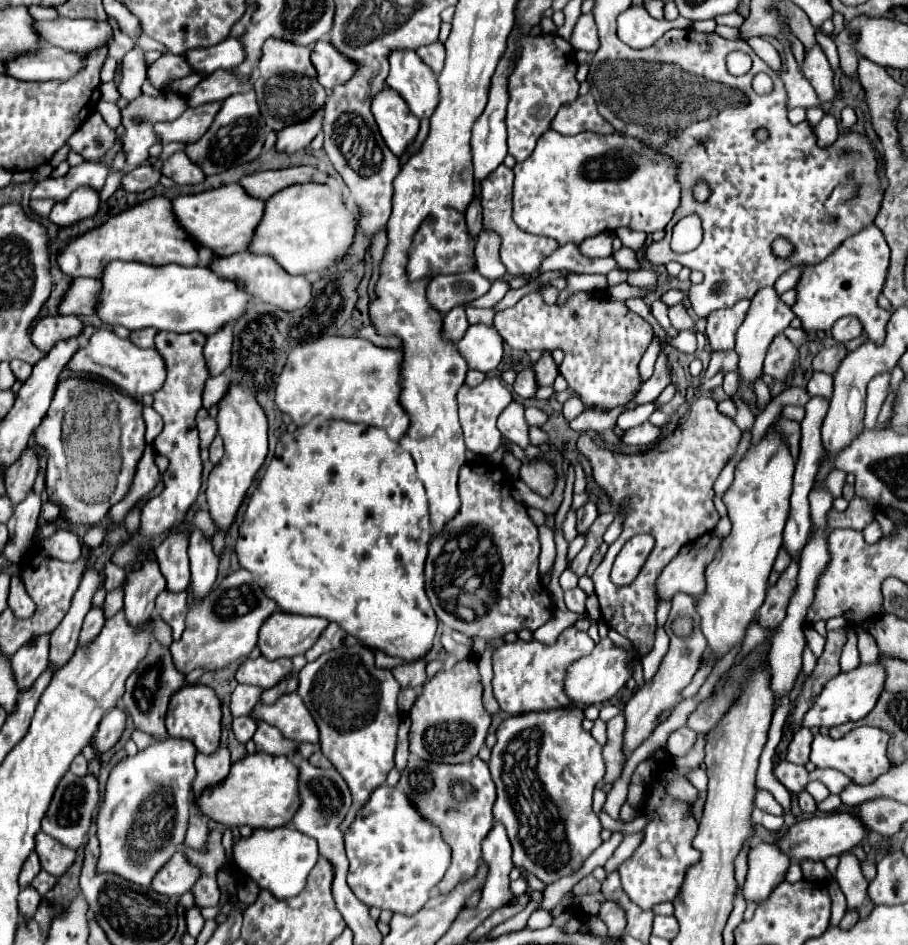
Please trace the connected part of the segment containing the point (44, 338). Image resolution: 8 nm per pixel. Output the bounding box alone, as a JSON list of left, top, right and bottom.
[30,315,82,353]

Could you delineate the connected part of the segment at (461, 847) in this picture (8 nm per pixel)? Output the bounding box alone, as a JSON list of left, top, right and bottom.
[398,755,496,893]

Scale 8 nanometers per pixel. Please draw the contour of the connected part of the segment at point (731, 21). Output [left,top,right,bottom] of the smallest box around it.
[714,11,744,27]

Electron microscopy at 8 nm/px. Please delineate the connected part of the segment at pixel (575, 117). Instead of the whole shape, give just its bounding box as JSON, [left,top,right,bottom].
[552,93,614,135]

